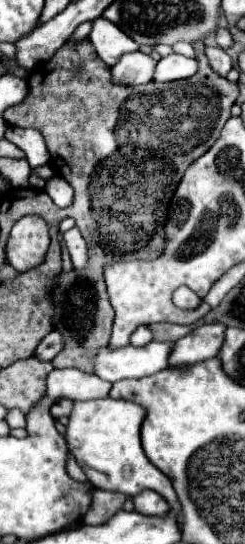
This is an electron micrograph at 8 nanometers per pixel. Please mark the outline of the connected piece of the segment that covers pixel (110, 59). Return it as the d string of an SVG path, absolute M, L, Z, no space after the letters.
M103 17L95 19L89 39L95 45L97 55L107 65L115 65L121 59L121 55L125 55L125 53L139 51L139 45L131 37L127 37L117 25L113 25L111 21L107 21Z

